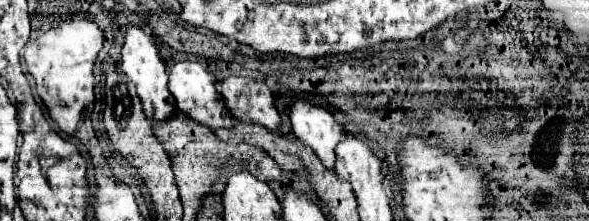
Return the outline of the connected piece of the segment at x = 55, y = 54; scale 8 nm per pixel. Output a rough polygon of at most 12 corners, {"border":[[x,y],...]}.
{"border":[[72,19],[30,41],[48,115],[108,163],[90,121],[104,33]]}

